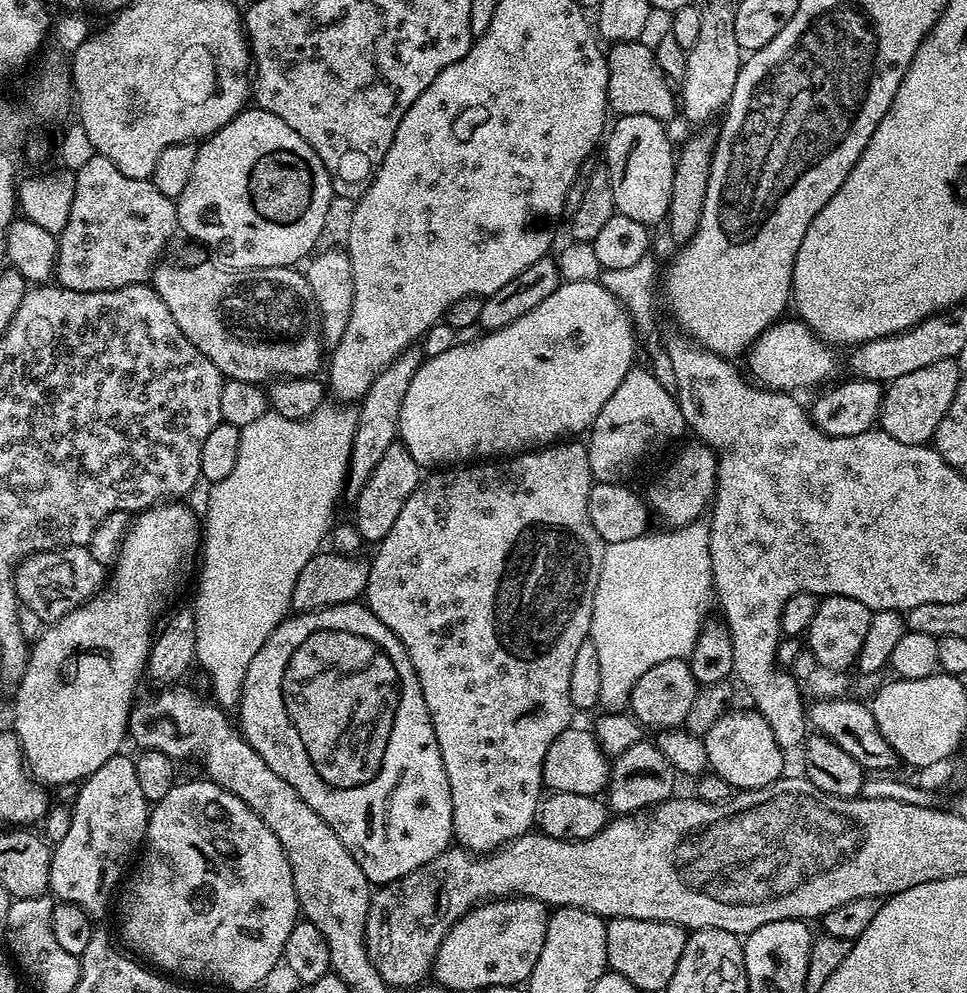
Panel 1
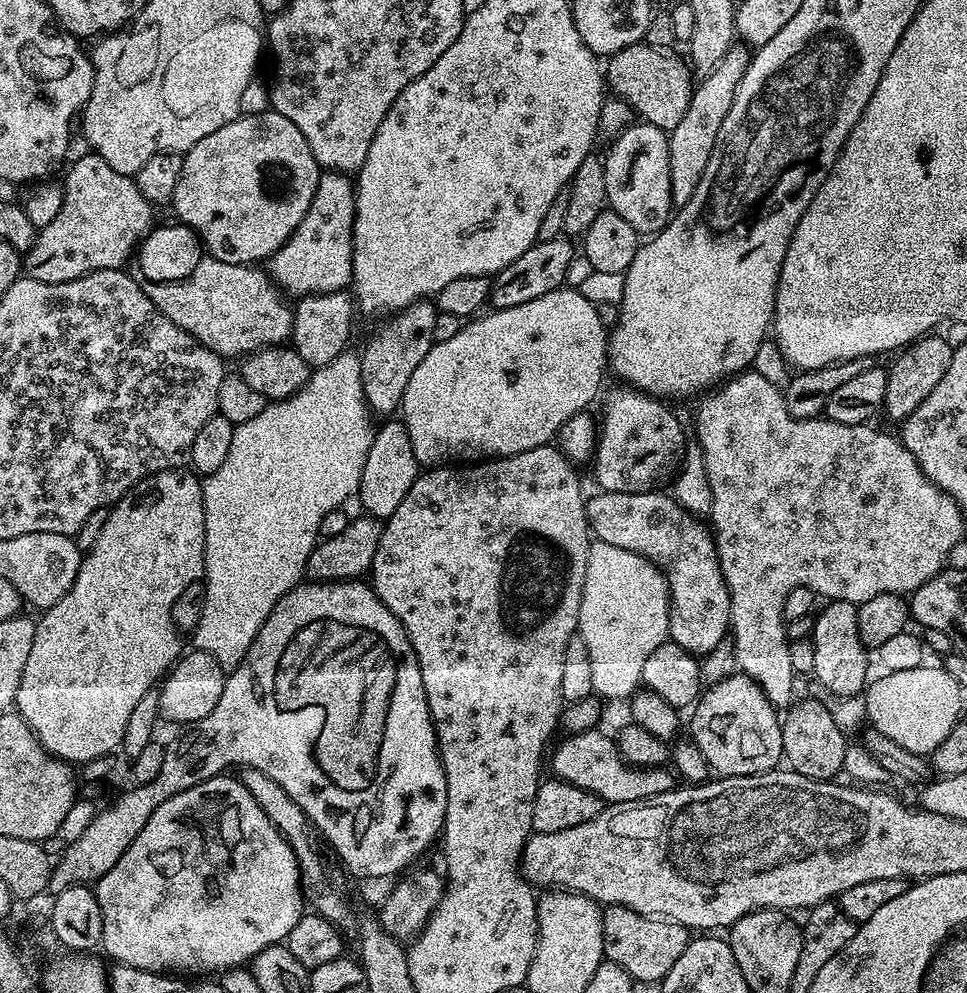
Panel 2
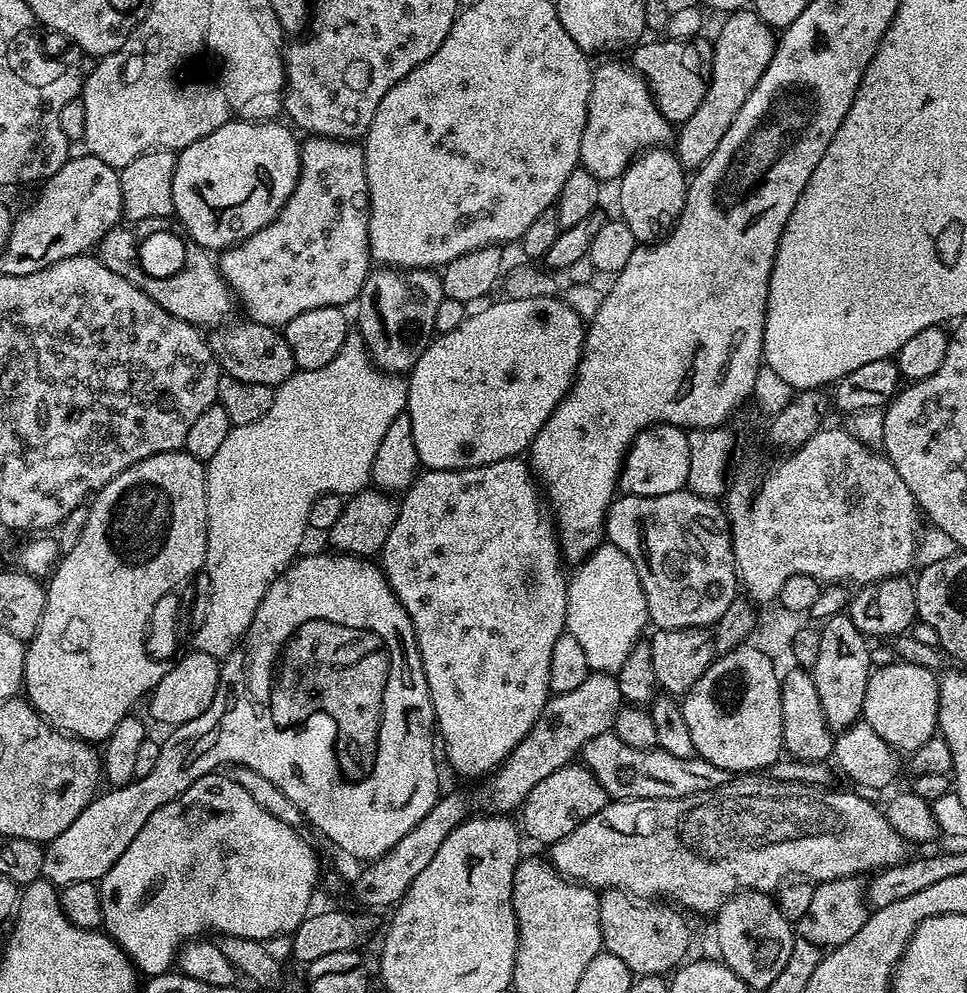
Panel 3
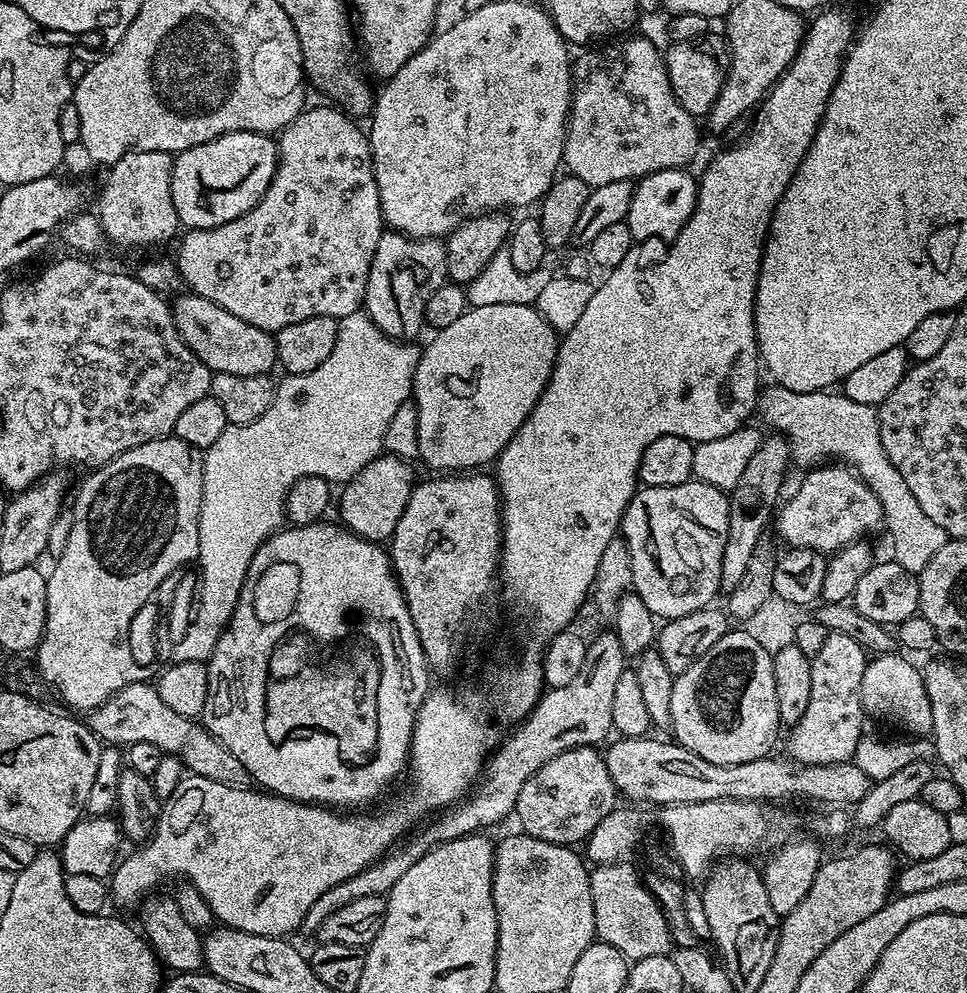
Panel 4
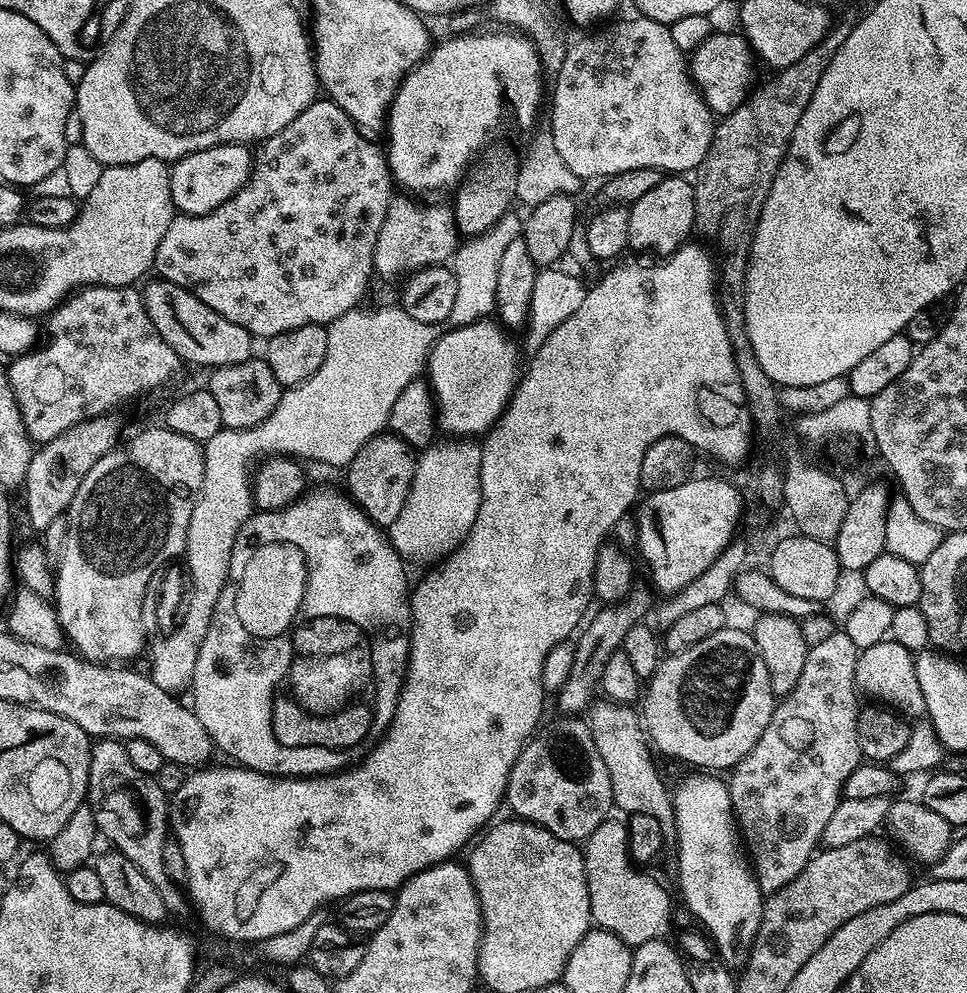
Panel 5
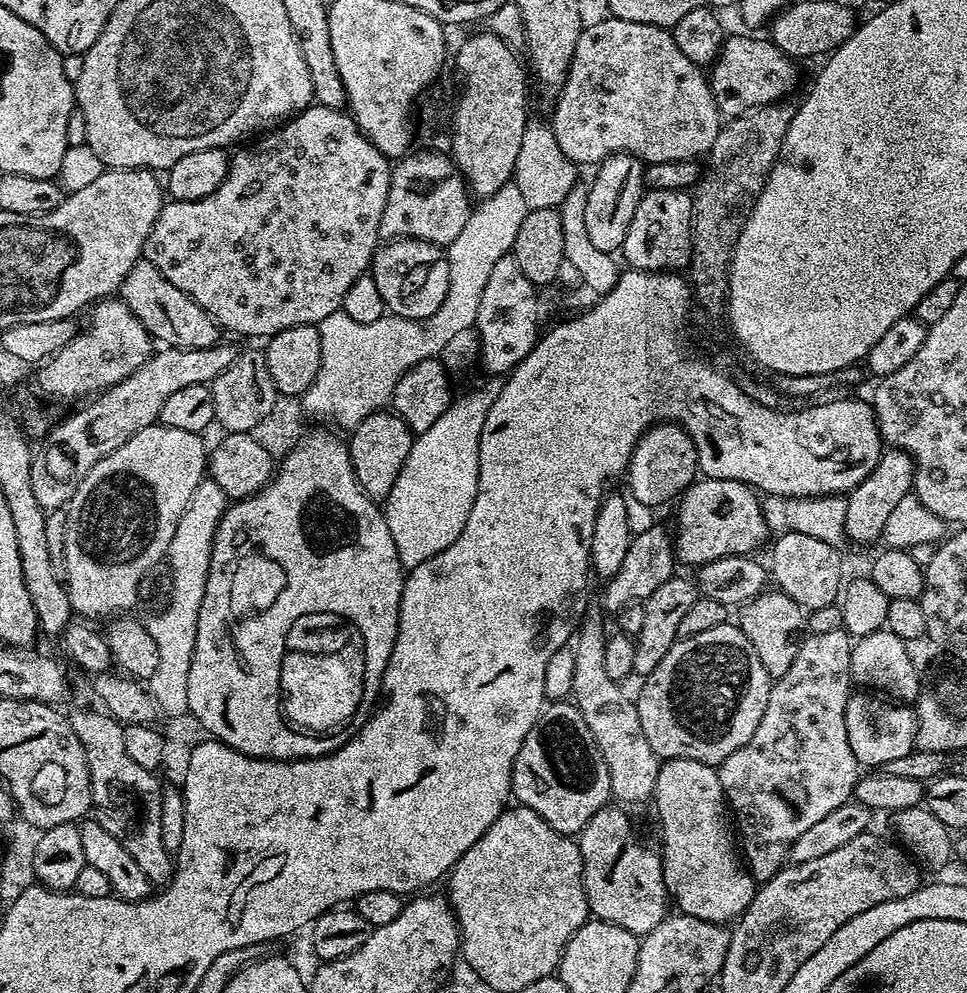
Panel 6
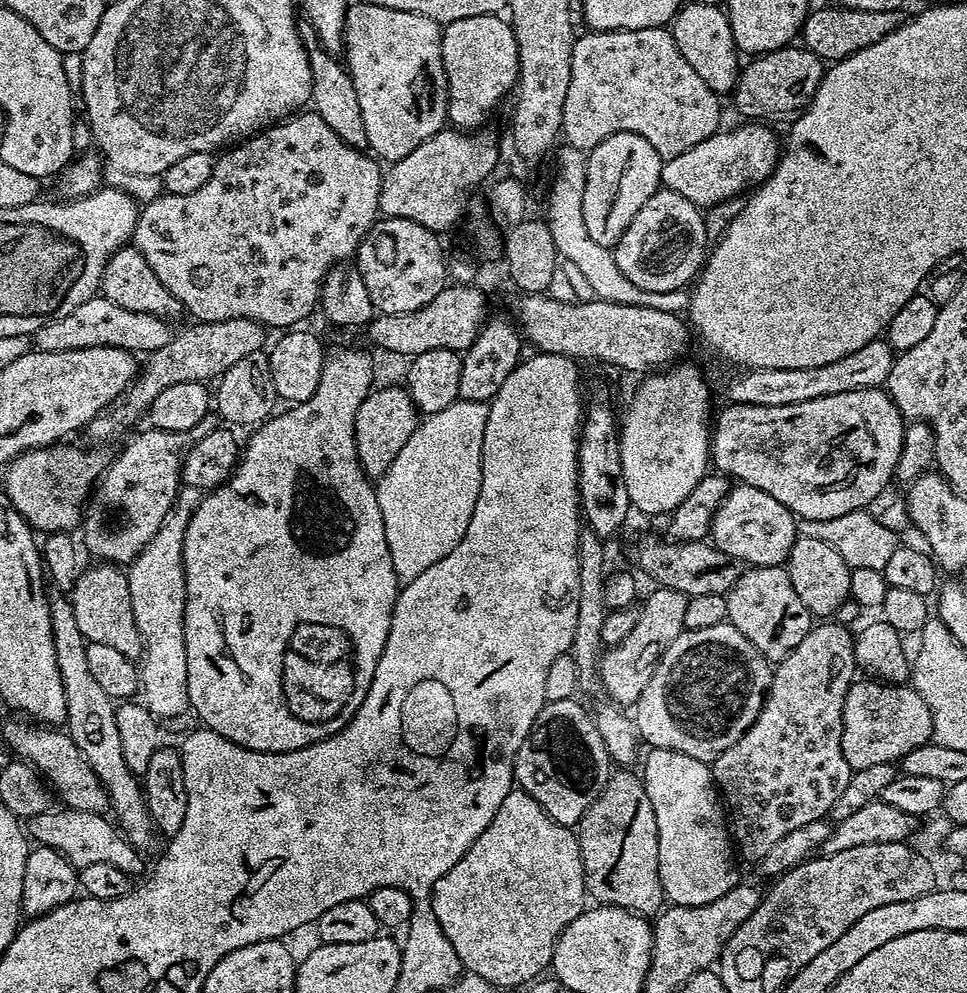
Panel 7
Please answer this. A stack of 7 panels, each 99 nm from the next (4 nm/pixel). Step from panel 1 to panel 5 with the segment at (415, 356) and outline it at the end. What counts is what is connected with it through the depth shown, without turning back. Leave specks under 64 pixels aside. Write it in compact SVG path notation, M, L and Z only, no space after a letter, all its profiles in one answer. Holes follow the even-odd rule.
M408 194L392 197L382 230L378 230L378 242L374 242L372 266L379 279L381 276L384 280L399 281L419 268L447 265L456 255L462 237L456 229L456 215L451 207L447 203L419 204L416 200L419 199Z

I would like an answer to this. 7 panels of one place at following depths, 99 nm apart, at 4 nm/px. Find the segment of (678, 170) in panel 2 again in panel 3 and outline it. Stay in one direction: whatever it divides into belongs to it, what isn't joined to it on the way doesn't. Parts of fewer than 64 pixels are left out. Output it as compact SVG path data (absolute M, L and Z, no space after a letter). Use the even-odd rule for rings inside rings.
M756 11L729 12L723 20L724 25L721 26L720 33L712 40L712 77L708 80L706 94L698 110L694 110L694 114L690 114L690 118L686 118L686 122L679 125L674 136L674 151L685 170L701 168L710 158L710 154L714 154L714 149L718 146L718 142L722 142L726 130L730 130L730 122L734 122L738 110L742 110L746 98L750 98L750 90L754 90L754 86L758 86L758 78L766 74L766 66L770 66L770 58L774 58L777 33L769 28L766 22L762 22Z

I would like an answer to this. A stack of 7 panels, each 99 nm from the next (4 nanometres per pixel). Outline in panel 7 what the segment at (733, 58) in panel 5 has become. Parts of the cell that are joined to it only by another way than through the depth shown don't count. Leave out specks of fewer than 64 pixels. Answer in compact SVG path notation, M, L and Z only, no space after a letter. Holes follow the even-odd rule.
M803 46L761 52L749 60L752 61L749 64L747 61L741 67L740 77L736 79L734 97L736 96L737 110L744 115L741 117L752 122L795 120L814 98L826 71L825 61Z

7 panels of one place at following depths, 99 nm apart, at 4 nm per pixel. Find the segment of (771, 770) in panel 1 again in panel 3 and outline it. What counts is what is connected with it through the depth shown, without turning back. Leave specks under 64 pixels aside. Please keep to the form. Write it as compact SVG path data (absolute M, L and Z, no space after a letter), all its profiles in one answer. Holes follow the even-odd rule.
M755 643L739 644L734 650L722 652L712 665L694 682L694 686L682 697L682 707L687 729L693 738L695 755L729 774L756 774L771 769L784 752L782 738L781 679L774 676L771 658L756 647Z

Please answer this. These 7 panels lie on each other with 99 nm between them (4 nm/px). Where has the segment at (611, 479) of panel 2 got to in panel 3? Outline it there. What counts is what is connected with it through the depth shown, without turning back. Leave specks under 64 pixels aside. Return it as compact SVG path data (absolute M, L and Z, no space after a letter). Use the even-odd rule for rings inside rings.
M654 424L642 430L632 439L632 445L624 453L624 465L620 468L618 488L626 496L661 496L685 491L690 474L690 442L688 433L673 424Z

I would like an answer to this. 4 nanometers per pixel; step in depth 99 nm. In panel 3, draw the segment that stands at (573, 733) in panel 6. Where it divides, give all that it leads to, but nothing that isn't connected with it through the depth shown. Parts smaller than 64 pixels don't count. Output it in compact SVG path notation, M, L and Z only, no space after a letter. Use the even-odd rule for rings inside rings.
M573 762L562 770L554 770L554 774L542 778L542 782L538 782L534 790L530 790L522 809L523 835L544 846L551 846L554 842L566 838L566 834L586 822L586 818L594 818L594 814L598 814L598 810L602 810L609 803L608 791L598 782L598 778L594 778L592 771Z

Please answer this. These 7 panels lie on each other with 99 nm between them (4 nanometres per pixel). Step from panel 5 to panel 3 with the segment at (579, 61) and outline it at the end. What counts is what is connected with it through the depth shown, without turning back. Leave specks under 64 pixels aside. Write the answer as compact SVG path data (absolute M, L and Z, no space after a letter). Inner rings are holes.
M597 63L592 74L579 167L590 170L590 174L601 182L619 181L640 153L671 145L674 140L674 126L664 117L662 110L658 110L648 83L635 68L624 64Z

